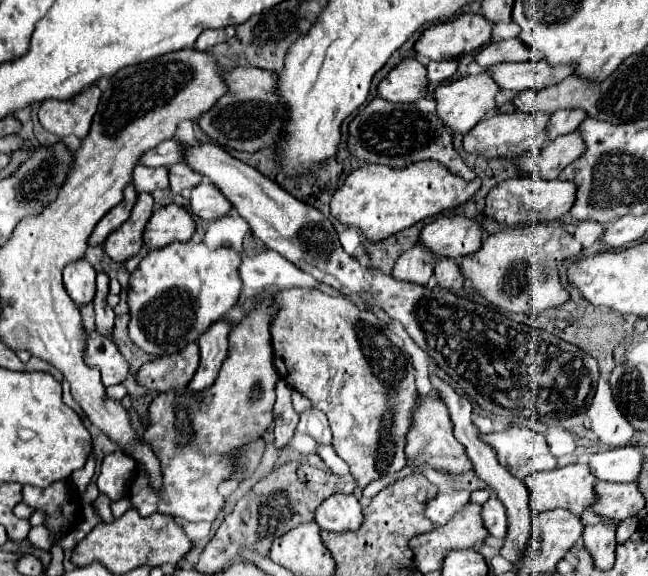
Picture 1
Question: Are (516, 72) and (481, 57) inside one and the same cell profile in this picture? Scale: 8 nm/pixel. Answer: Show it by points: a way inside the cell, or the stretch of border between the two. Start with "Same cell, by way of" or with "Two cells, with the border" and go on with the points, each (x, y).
Two cells, with the border (489, 70), (489, 67), (494, 67), (495, 65), (500, 65), (501, 63), (530, 61)

